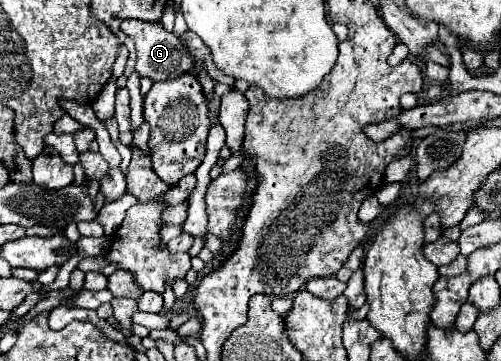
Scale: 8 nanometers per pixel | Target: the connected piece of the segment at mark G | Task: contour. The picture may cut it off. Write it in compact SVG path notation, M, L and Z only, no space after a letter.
M127 18L127 20L123 20L121 30L135 40L135 46L137 46L135 70L141 76L149 76L153 80L167 80L167 78L181 76L183 72L191 72L191 66L193 66L191 56L187 54L185 46L179 42L179 38L173 32L165 30L161 22L145 22L145 20Z

